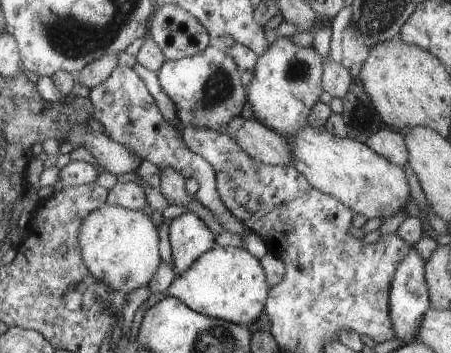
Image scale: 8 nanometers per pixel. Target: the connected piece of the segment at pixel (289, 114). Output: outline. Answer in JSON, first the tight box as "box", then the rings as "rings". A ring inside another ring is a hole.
{"box":[246,39,324,137],"rings":[[[272,39],[272,45],[252,68],[254,77],[246,86],[246,100],[251,105],[253,118],[286,137],[292,137],[308,124],[310,110],[324,91],[323,57],[312,46],[297,46],[289,39]]]}

